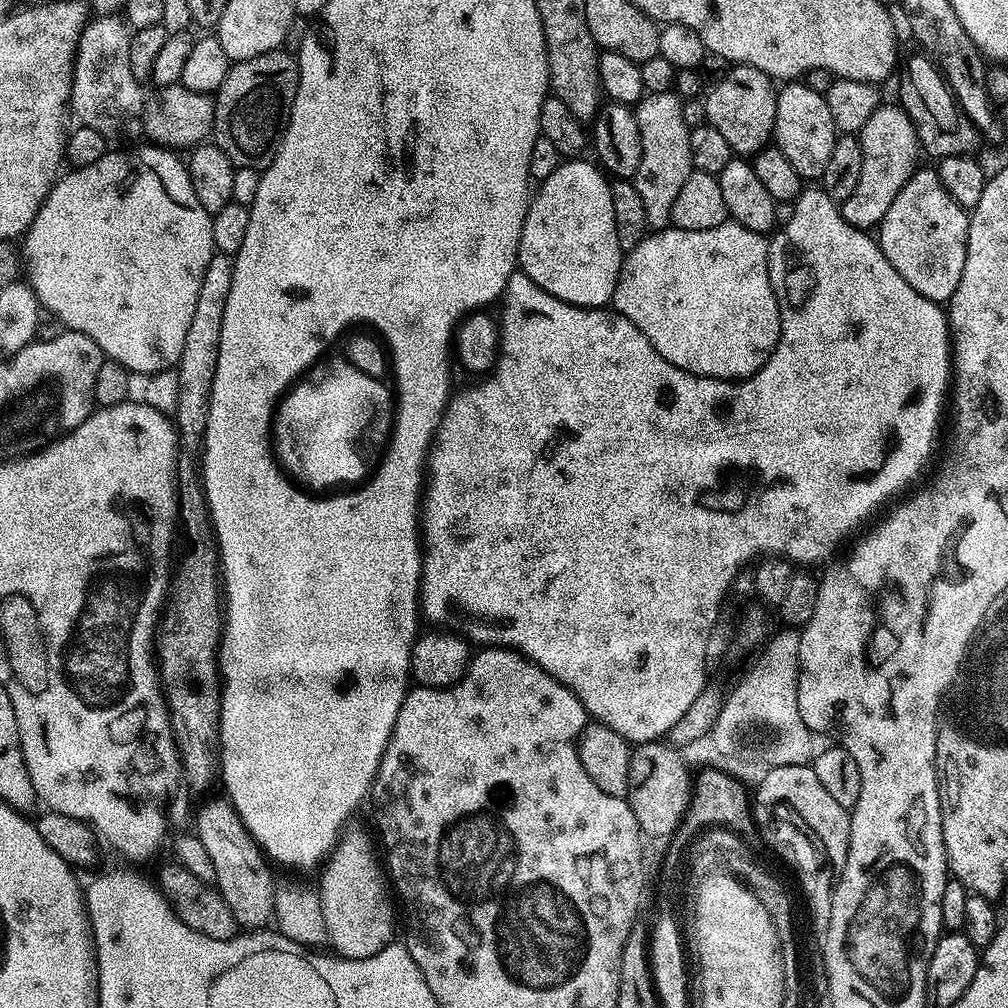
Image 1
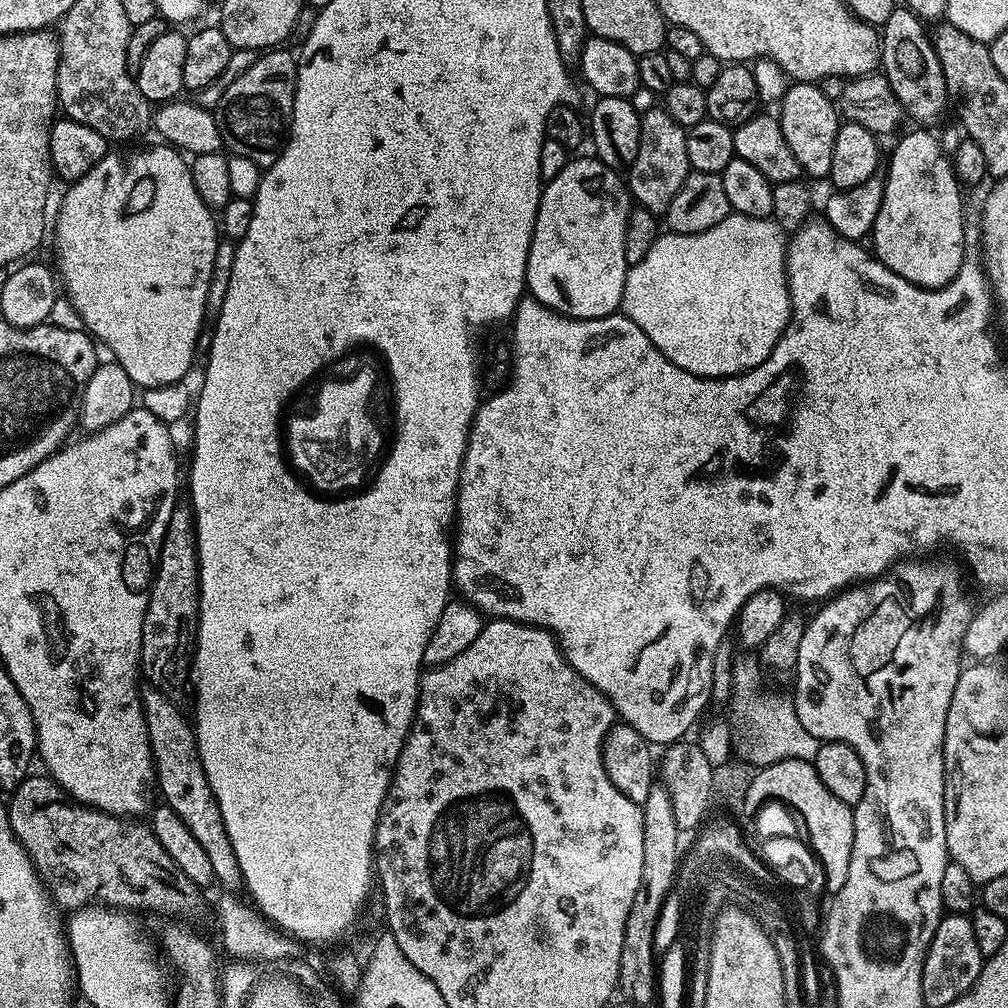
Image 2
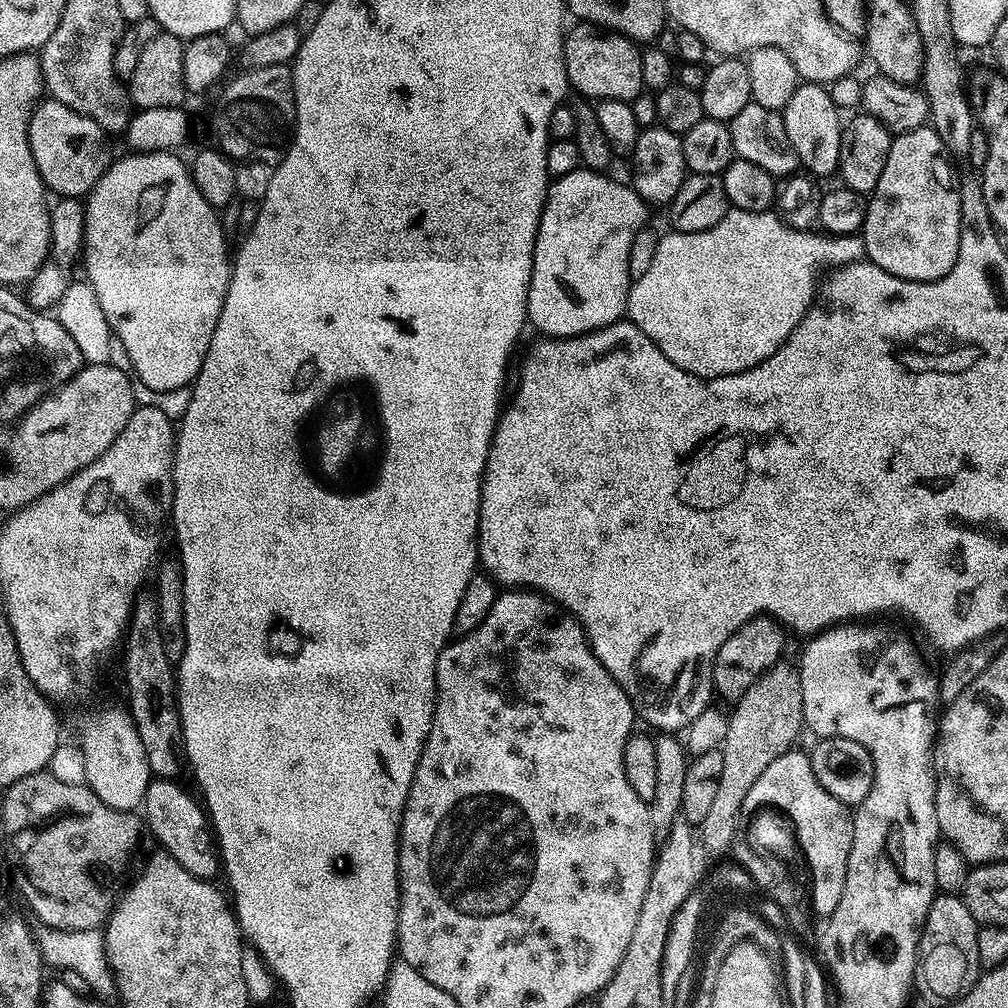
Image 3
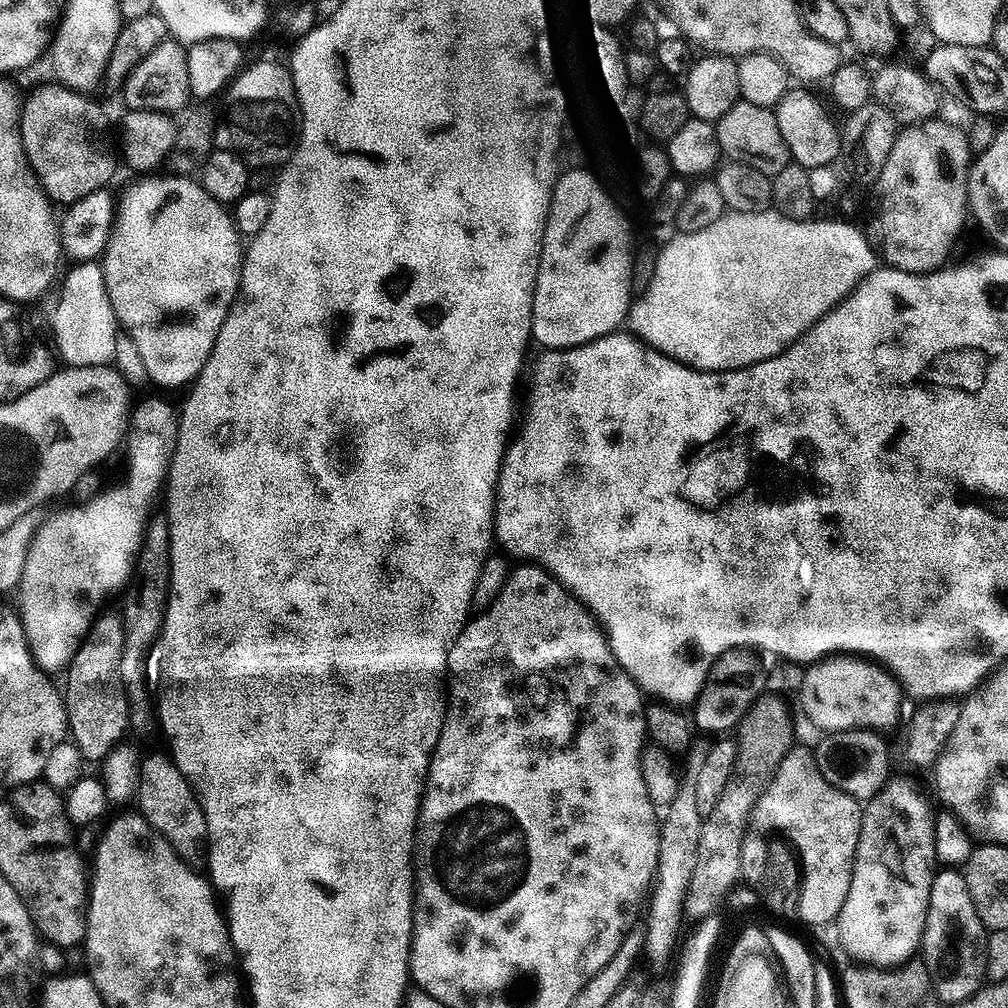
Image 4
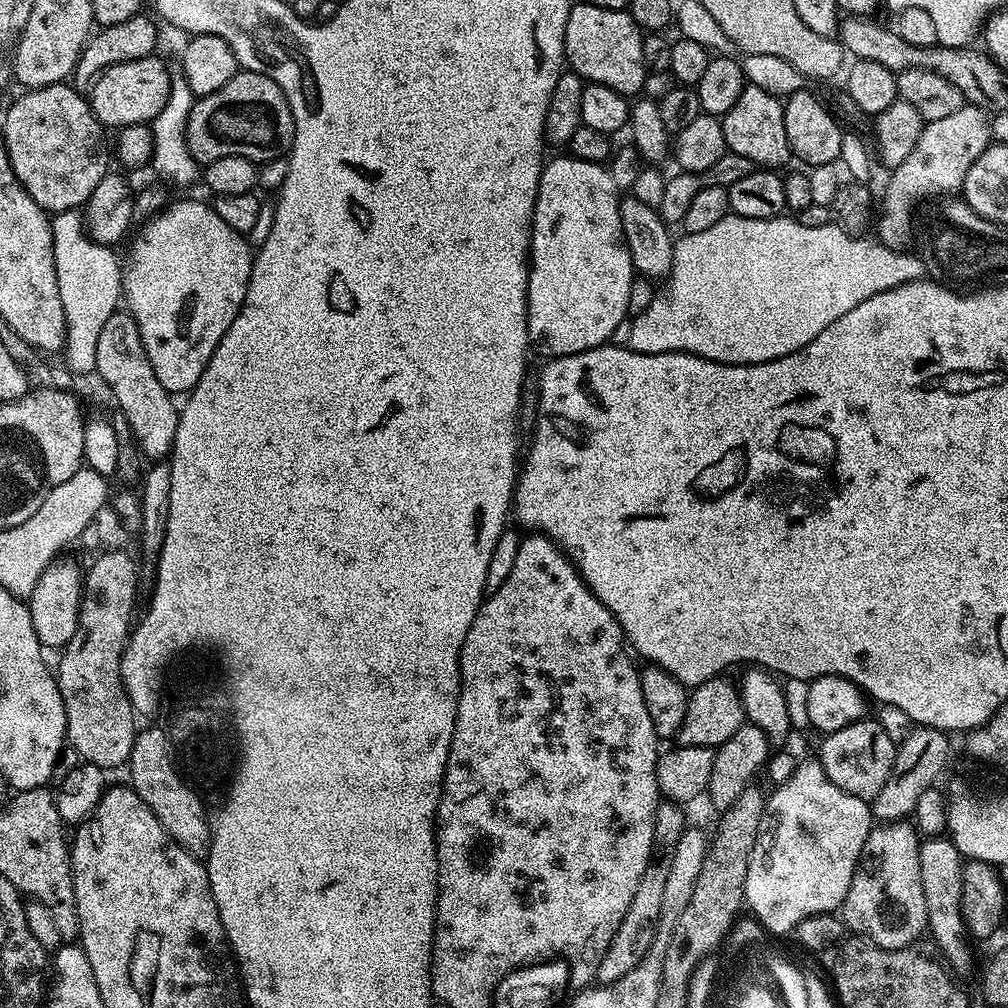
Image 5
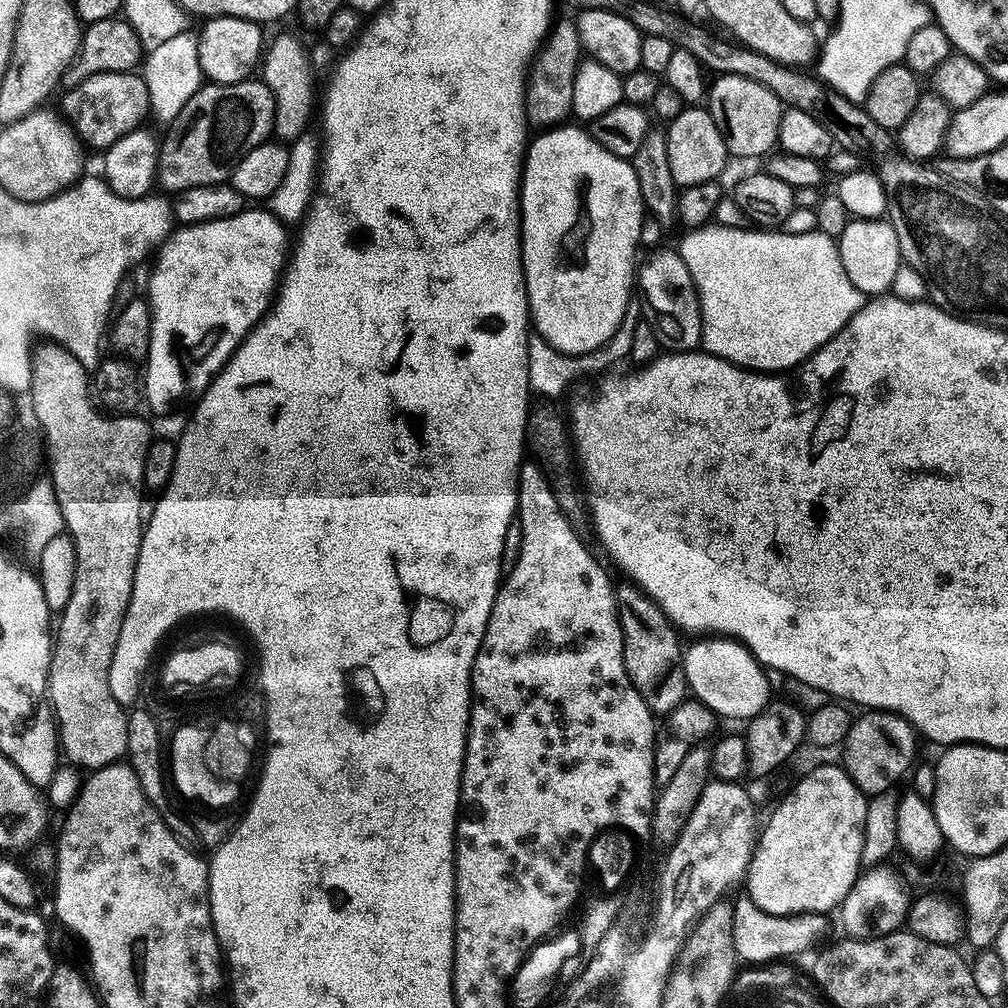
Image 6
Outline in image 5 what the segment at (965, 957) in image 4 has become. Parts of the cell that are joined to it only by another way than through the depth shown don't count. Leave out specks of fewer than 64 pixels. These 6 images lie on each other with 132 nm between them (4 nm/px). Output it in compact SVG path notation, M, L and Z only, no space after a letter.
M943 835L921 839L919 848L918 866L922 874L922 894L926 894L928 911L927 931L932 931L932 936L936 939L935 947L953 969L968 968L972 964L972 948L968 945L968 929L964 927L964 919L960 914L965 861L952 841Z

